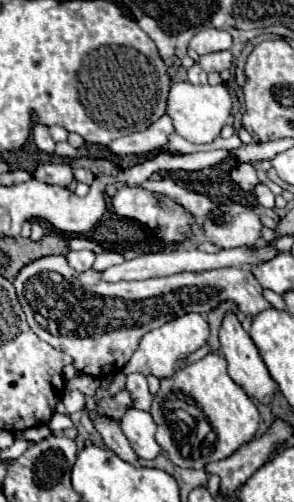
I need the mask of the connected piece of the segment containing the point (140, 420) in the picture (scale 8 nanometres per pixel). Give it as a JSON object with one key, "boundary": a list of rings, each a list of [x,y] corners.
{"boundary":[[[130,407],[130,409],[126,409],[126,413],[120,419],[120,427],[138,457],[154,459],[162,451],[162,449],[158,449],[158,443],[154,439],[156,425],[154,425],[154,419],[150,417],[150,413]]]}

